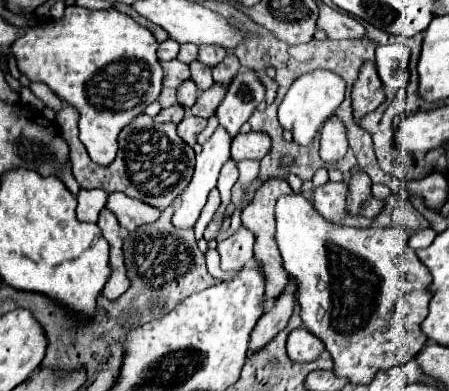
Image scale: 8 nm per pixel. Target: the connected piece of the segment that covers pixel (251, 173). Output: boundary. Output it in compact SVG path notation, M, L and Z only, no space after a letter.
M244 160L237 162L236 166L238 166L238 172L240 172L240 178L238 178L238 184L236 184L232 196L236 200L240 200L240 188L244 188L244 184L250 184L258 176L260 164L256 160Z

